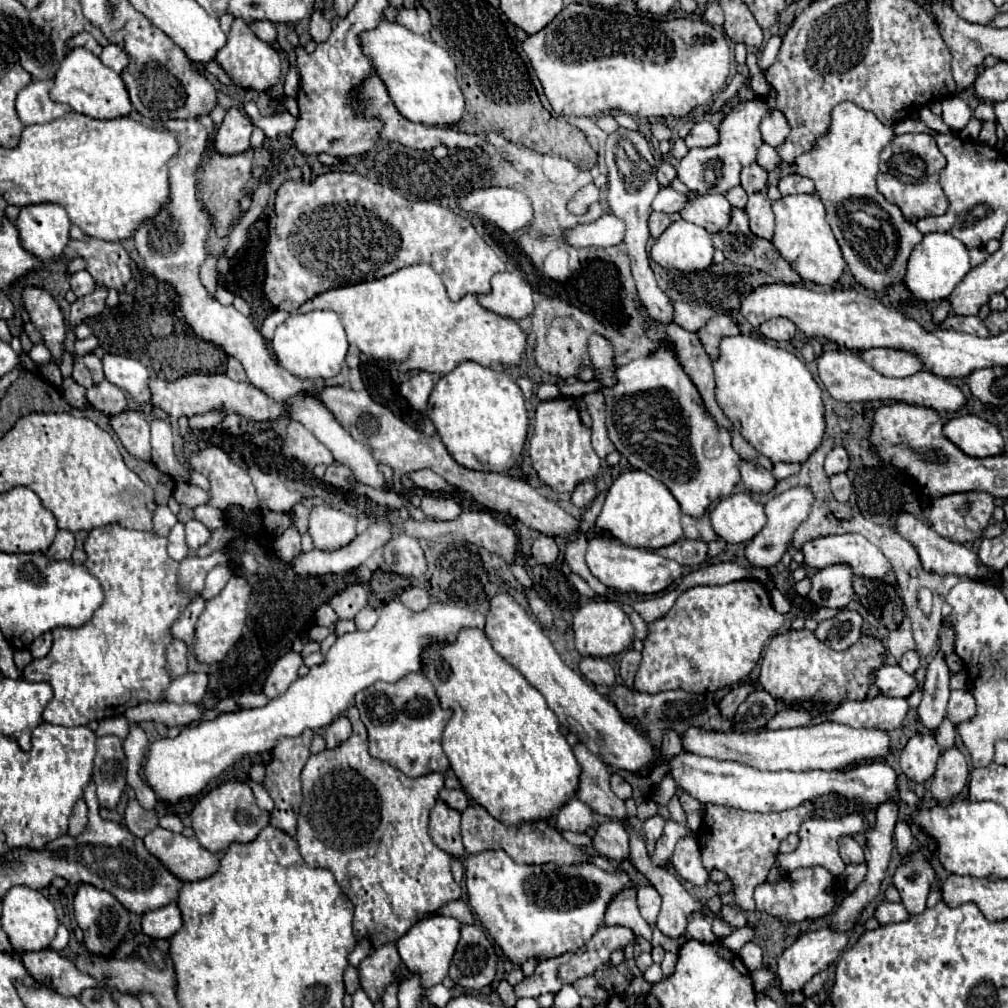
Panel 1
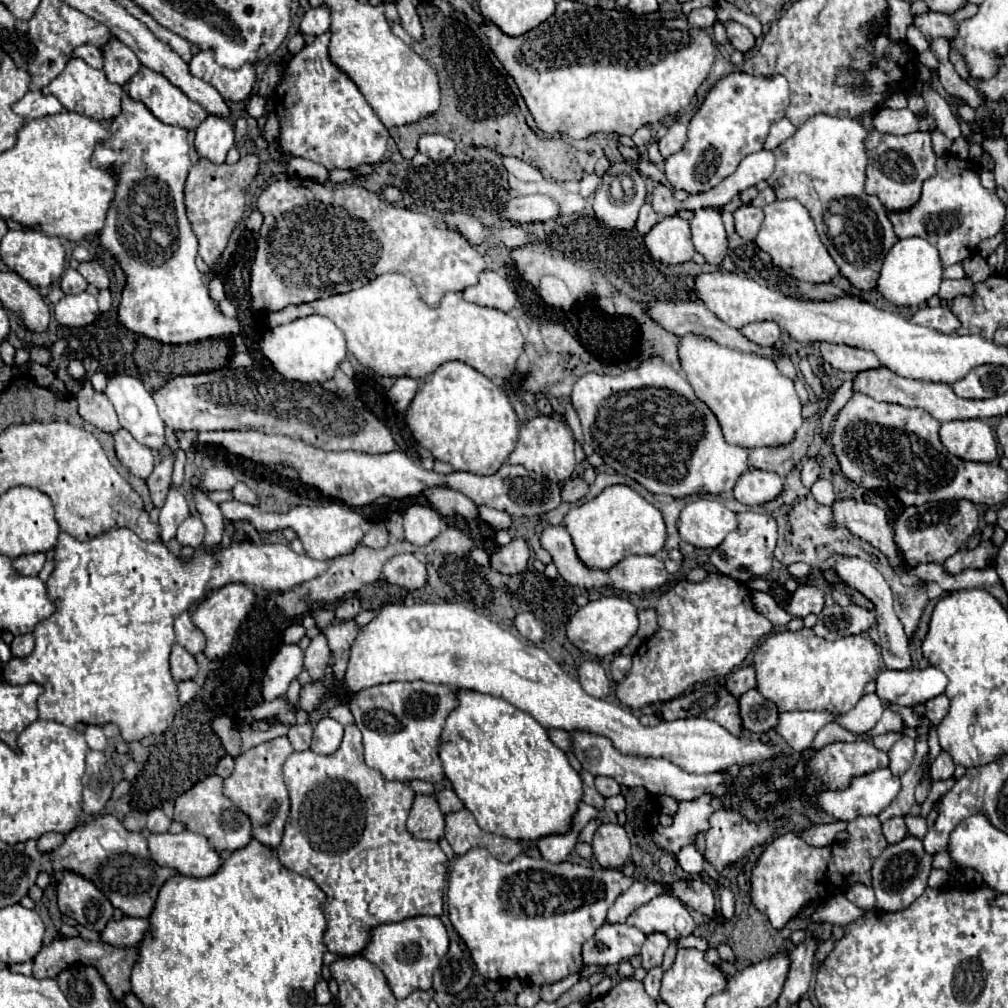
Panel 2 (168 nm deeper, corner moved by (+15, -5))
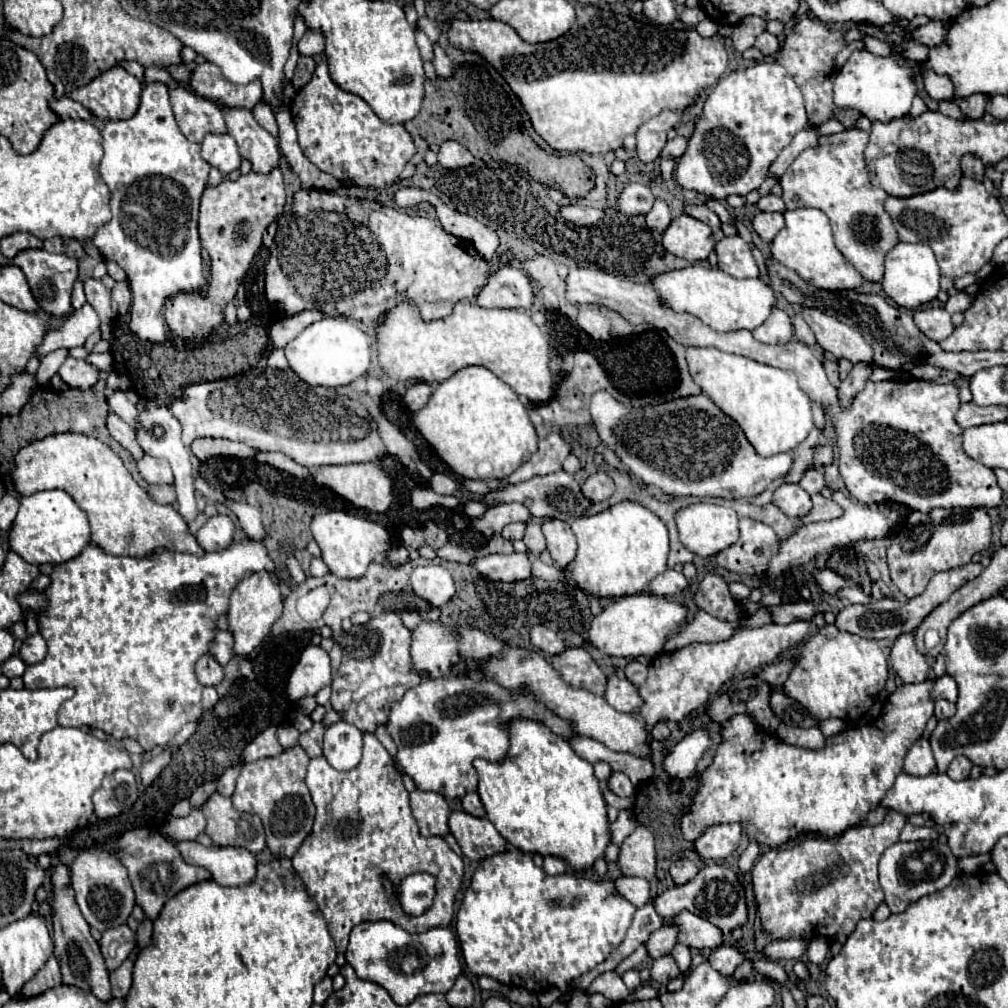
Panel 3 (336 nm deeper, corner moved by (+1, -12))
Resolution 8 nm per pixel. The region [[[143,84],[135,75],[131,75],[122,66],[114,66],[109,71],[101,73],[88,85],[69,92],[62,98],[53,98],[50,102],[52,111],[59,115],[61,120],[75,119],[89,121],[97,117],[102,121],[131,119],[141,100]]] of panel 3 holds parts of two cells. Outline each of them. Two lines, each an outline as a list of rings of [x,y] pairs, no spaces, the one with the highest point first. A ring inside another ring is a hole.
[[[114,66],[109,71],[101,73],[88,85],[71,91],[68,95],[92,112],[93,118],[97,117],[105,122],[131,119],[138,111],[142,91],[143,84],[135,75],[128,73],[122,66]]]
[[[69,95],[62,98],[53,98],[50,102],[50,107],[52,111],[59,115],[61,120],[93,120],[92,112],[88,111],[81,103],[74,101]]]

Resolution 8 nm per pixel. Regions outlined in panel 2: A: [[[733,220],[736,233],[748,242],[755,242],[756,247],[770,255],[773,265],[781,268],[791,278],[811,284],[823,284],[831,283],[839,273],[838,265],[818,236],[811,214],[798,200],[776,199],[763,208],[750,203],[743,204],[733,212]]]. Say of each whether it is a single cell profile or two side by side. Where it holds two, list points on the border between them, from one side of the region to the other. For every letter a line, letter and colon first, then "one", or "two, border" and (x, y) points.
A: two, border (763, 208), (763, 219), (753, 240)

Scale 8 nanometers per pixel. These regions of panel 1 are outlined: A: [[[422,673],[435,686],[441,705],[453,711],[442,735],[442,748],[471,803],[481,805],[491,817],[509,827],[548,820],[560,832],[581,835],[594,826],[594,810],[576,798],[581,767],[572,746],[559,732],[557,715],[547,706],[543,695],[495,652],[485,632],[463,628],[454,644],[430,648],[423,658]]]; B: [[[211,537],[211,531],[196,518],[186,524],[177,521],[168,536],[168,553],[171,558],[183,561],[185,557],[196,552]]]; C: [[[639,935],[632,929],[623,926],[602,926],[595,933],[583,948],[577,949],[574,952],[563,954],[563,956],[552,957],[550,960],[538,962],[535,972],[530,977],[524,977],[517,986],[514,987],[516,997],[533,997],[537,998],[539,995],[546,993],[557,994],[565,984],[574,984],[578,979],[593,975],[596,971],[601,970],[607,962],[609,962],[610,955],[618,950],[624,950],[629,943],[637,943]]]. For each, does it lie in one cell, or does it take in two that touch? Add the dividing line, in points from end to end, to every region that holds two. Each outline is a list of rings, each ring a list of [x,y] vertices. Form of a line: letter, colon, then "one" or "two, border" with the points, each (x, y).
A: two, border (575, 798), (571, 798), (556, 813), (553, 820)
B: two, border (185, 524), (185, 543), (192, 551)
C: one

